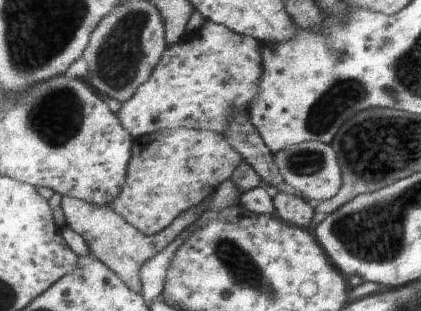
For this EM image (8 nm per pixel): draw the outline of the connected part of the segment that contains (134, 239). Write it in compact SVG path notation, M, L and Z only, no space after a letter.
M64 195L61 199L61 210L66 220L65 226L82 236L86 246L88 246L89 253L100 259L102 263L105 263L114 274L118 274L118 278L130 290L141 294L140 268L142 268L142 264L146 260L150 260L154 254L162 252L174 238L178 238L190 224L193 224L194 220L202 212L206 212L202 207L204 204L205 202L203 201L194 206L194 208L184 210L184 212L178 214L177 218L174 218L174 221L165 230L152 235L144 234L136 226L126 222L126 218L122 214L118 214L116 210L113 210L110 205L98 206L98 204L86 202L86 200L79 200L78 198Z

